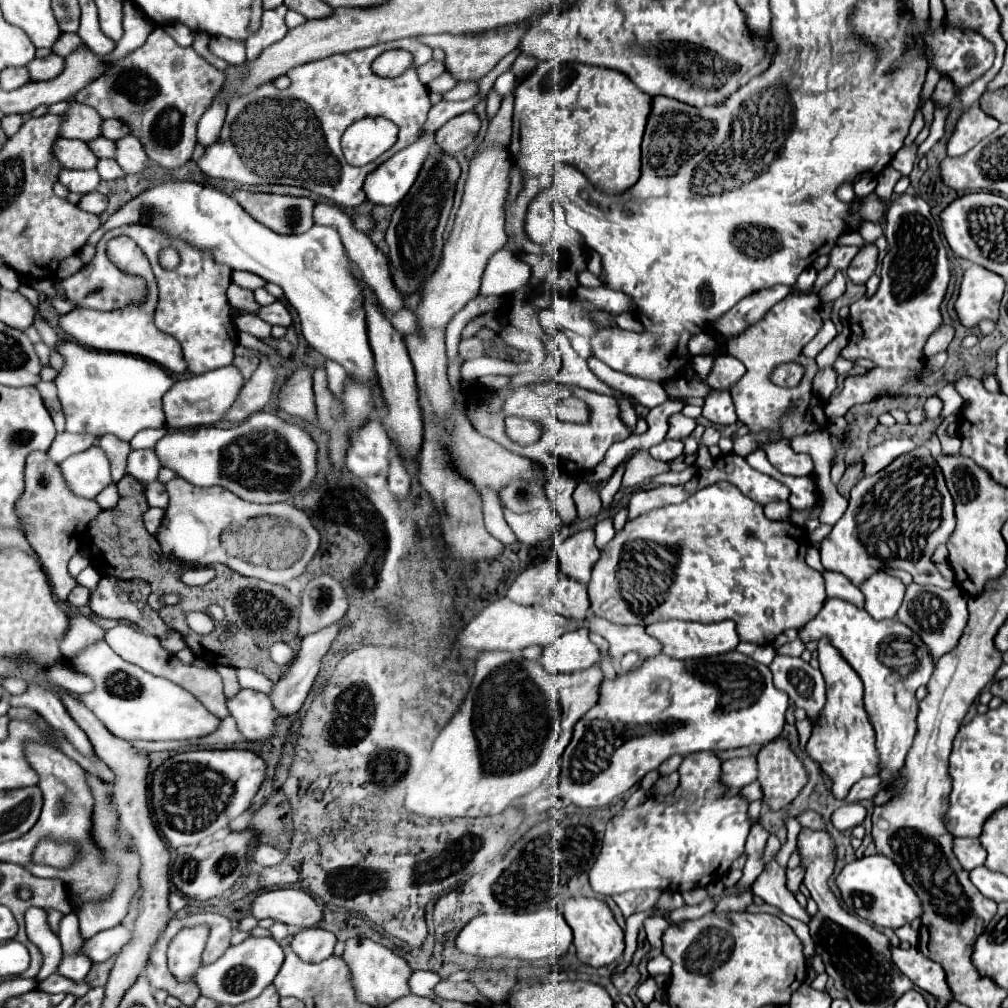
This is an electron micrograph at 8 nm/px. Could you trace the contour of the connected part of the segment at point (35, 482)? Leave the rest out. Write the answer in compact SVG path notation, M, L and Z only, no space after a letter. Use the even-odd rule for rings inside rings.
M31 452L27 456L27 468L25 468L25 490L21 498L15 504L17 516L21 520L21 530L31 544L31 548L41 558L41 564L51 576L55 594L59 600L67 600L69 592L77 586L75 578L67 570L69 558L81 548L83 534L89 526L89 522L101 512L101 506L95 500L87 500L81 496L75 496L63 474L59 464L55 464L47 452Z

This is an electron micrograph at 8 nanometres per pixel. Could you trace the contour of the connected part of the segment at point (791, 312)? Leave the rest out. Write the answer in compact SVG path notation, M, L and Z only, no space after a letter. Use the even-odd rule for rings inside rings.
M815 294L787 296L785 300L777 302L765 314L765 318L761 318L757 324L753 324L749 330L745 330L735 340L729 340L729 344L725 346L727 354L733 354L747 366L747 378L741 378L741 382L737 382L737 386L733 386L733 390L731 390L739 420L743 424L747 424L751 428L751 432L763 430L763 428L769 428L769 430L783 428L783 440L767 444L767 446L763 446L763 450L767 450L767 458L777 470L781 470L783 474L791 474L791 476L811 474L813 462L807 454L795 454L789 446L789 440L797 434L807 434L807 432L821 430L827 426L827 424L823 424L823 420L819 420L819 426L817 426L817 418L815 418L815 422L807 420L807 408L821 406L821 402L819 402L819 398L815 398L811 394L811 380L817 374L817 364L815 364L815 360L801 356L801 348L823 326L823 320L819 316L819 306L821 306L821 300ZM785 362L797 362L803 368L807 368L807 378L801 378L801 382L795 388L779 388L771 382L773 370Z

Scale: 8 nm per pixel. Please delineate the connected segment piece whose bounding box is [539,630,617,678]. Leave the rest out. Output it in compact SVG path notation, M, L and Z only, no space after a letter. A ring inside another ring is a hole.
M577 630L563 634L553 644L545 646L539 662L551 674L569 674L573 670L585 670L593 666L595 662L599 662L599 658L605 678L615 678L617 672L609 656L599 654L597 646L593 646L587 638L587 630Z

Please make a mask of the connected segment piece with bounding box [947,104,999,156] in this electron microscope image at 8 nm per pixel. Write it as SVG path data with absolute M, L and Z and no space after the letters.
M973 104L969 110L963 112L959 118L955 132L947 144L949 156L963 156L967 154L977 142L981 142L985 136L993 134L999 128L999 122L985 114L979 104Z

